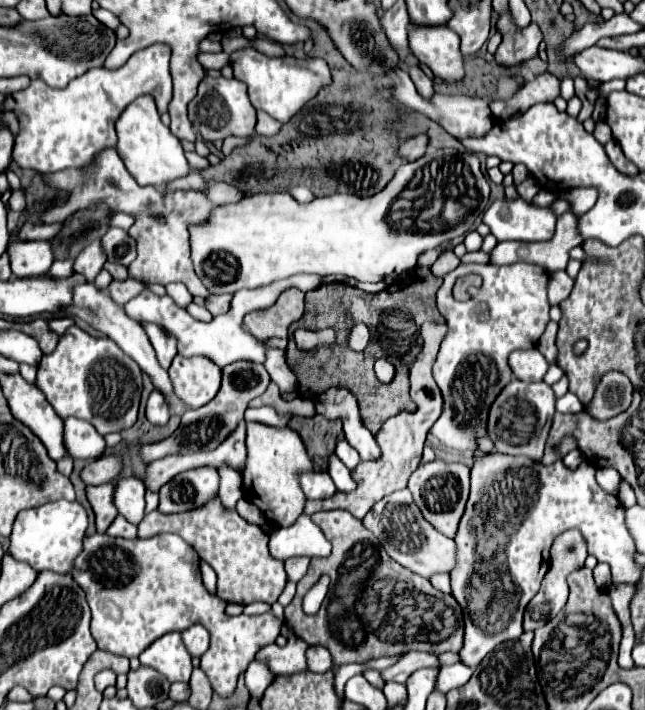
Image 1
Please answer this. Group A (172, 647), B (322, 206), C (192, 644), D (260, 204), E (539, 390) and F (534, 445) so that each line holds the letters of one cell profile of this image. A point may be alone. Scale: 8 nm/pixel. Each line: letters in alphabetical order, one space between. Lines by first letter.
A
B D
C
E F

